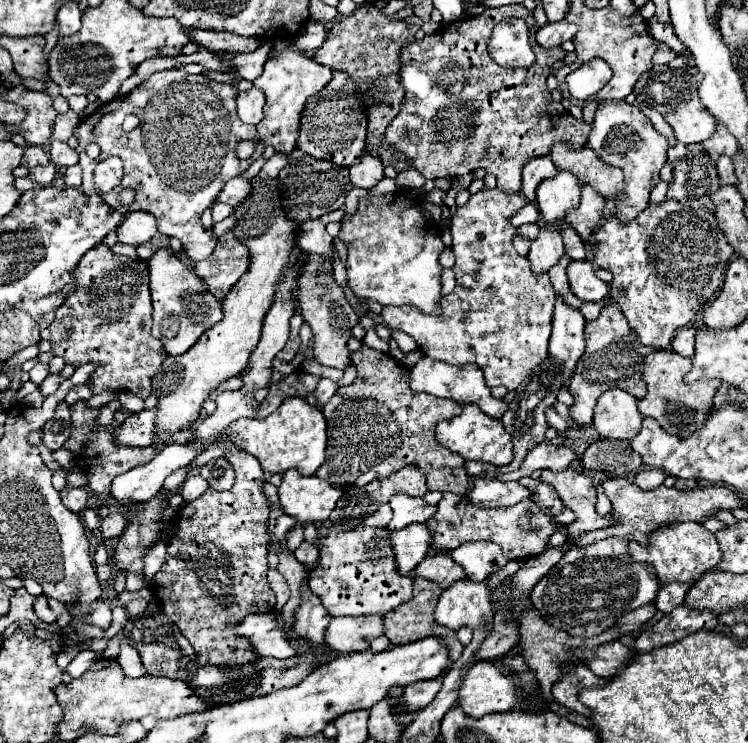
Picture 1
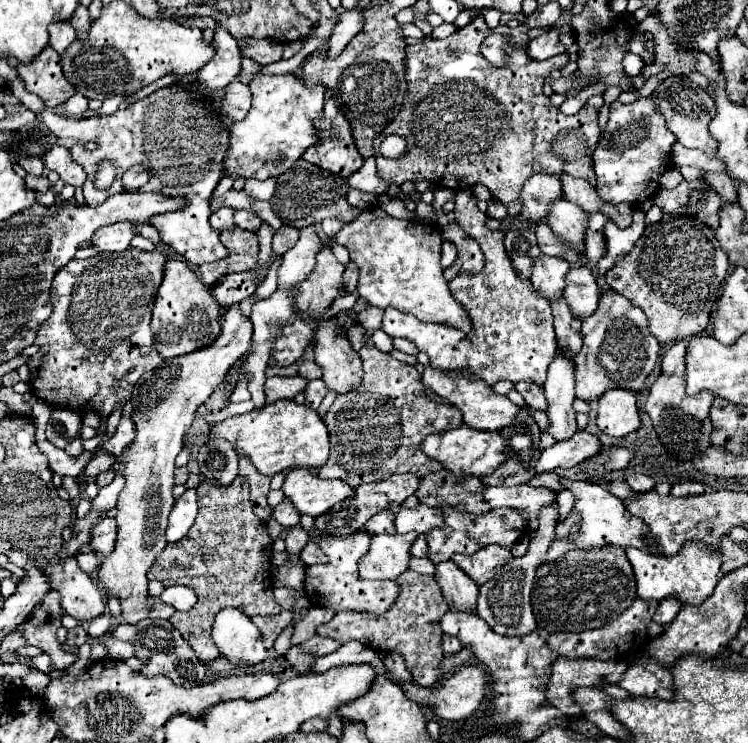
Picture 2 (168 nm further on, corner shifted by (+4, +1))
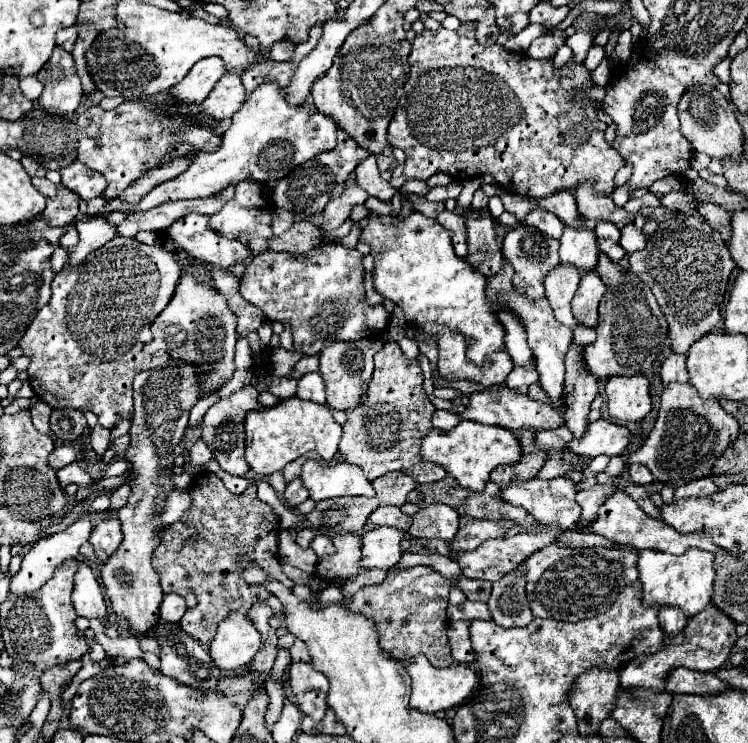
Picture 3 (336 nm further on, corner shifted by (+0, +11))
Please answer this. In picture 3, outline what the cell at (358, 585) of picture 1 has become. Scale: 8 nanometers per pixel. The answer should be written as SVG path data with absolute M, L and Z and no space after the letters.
M336 535L334 539L334 547L336 553L330 557L320 559L318 563L318 577L330 583L338 583L338 581L346 581L352 579L356 575L366 573L366 569L360 569L360 535Z

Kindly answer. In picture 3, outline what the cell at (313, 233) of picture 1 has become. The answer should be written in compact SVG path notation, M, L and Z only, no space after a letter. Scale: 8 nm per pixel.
M340 243L322 245L316 255L294 256L288 252L264 251L256 255L240 285L240 295L260 307L268 321L280 321L292 329L294 351L318 355L326 341L358 341L388 327L390 313L382 303L370 305L364 293L362 253Z

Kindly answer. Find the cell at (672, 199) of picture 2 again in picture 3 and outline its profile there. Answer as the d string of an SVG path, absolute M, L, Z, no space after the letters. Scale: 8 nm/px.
M700 203L698 213L708 221L708 225L712 229L716 229L724 237L726 243L730 241L732 227L730 227L730 215L726 209L722 209L720 205L714 205L714 203Z

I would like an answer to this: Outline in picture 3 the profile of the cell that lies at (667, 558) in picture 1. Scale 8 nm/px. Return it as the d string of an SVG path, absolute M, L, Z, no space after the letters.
M644 549L640 551L638 559L640 581L644 585L642 603L652 607L680 607L686 617L694 617L696 613L704 611L712 601L712 583L716 577L714 571L714 555L702 549L688 549L682 555L670 555L662 551Z

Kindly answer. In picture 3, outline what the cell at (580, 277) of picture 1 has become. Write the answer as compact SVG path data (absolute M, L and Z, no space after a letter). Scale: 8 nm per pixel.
M596 271L582 275L576 297L572 299L572 313L580 325L586 325L586 327L598 325L598 303L604 291L606 291L606 285L596 275Z

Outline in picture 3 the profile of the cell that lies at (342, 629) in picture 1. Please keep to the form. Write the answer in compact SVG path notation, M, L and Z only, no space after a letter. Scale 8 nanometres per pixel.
M300 639L294 641L294 645L290 647L290 657L292 657L292 663L294 663L294 661L304 661L304 663L310 661L308 647L304 645L304 641L300 641Z

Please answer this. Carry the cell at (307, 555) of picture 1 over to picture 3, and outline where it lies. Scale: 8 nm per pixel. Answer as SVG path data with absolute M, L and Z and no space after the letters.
M316 535L310 547L318 553L318 557L326 557L326 555L332 555L332 553L334 553L332 539L330 539L330 537L326 537L326 535Z

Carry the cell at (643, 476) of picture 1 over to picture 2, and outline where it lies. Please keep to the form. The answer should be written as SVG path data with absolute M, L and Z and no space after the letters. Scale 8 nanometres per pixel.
M630 475L626 479L626 483L632 487L632 491L642 493L642 491L650 491L656 487L656 481L650 475Z

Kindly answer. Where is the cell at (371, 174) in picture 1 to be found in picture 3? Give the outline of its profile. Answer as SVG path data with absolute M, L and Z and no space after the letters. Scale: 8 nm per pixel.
M366 157L358 167L356 167L356 183L372 197L378 197L384 203L390 203L392 197L398 193L388 181L380 177L380 171L376 167L376 157Z

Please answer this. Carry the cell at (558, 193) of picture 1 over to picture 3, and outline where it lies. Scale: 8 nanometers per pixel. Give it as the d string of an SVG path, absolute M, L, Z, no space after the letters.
M582 219L580 229L564 227L564 235L560 239L560 263L572 265L582 273L594 271L598 265L598 245L596 245L596 233L588 225L588 221Z

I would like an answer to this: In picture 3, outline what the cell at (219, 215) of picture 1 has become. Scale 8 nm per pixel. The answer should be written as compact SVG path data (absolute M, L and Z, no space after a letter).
M246 179L240 185L236 185L234 197L218 213L214 213L210 217L208 229L216 231L216 233L220 233L222 237L228 237L228 239L238 239L240 235L248 235L246 247L252 251L252 255L258 255L258 253L264 253L268 249L268 241L274 237L272 213L274 213L274 205L270 209L270 201L268 201L264 185Z

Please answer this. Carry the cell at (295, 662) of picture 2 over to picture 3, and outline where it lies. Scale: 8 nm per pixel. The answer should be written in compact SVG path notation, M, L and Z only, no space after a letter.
M292 663L290 665L290 687L294 699L298 701L298 709L320 721L328 709L326 693L328 693L328 679L324 673L316 671L310 663Z

